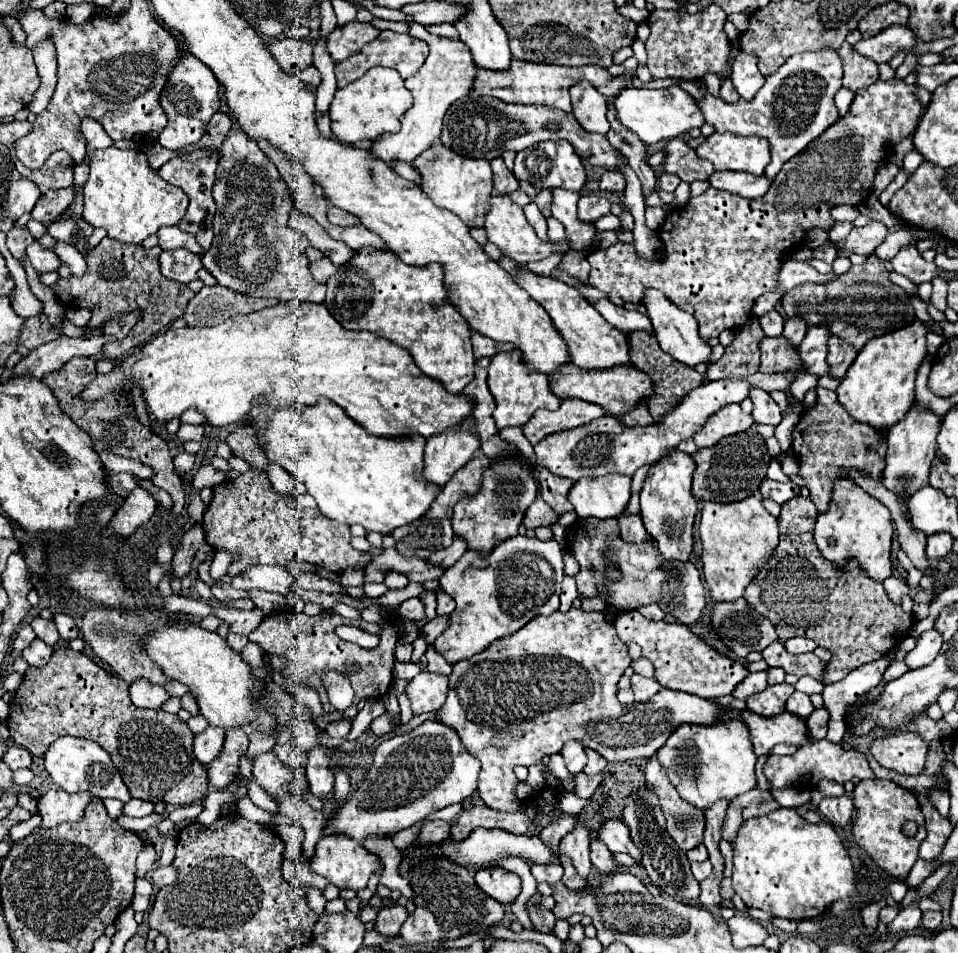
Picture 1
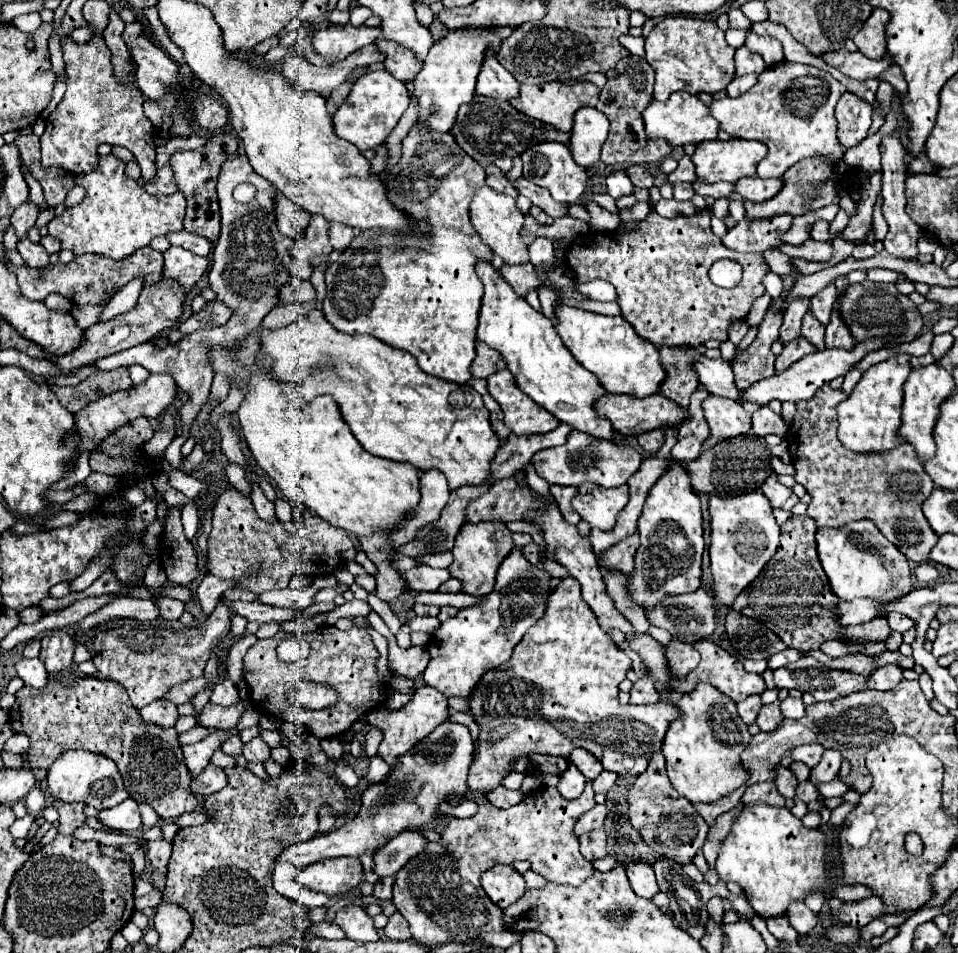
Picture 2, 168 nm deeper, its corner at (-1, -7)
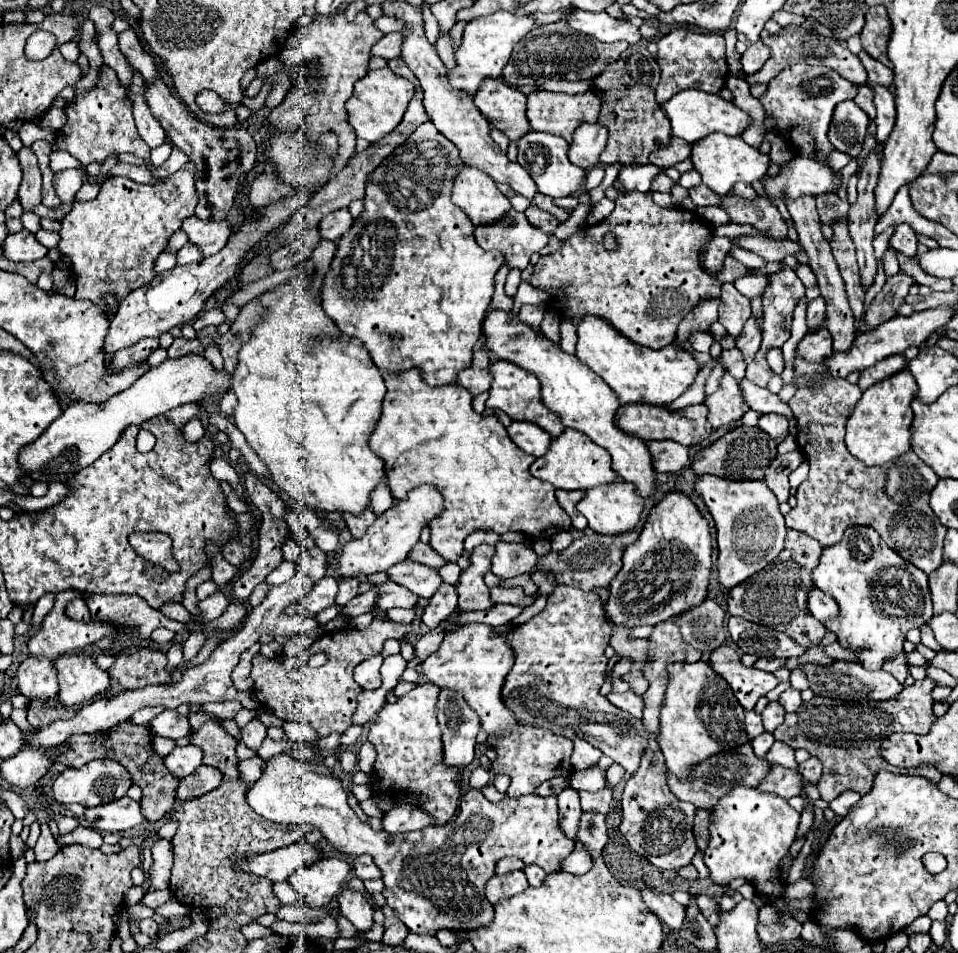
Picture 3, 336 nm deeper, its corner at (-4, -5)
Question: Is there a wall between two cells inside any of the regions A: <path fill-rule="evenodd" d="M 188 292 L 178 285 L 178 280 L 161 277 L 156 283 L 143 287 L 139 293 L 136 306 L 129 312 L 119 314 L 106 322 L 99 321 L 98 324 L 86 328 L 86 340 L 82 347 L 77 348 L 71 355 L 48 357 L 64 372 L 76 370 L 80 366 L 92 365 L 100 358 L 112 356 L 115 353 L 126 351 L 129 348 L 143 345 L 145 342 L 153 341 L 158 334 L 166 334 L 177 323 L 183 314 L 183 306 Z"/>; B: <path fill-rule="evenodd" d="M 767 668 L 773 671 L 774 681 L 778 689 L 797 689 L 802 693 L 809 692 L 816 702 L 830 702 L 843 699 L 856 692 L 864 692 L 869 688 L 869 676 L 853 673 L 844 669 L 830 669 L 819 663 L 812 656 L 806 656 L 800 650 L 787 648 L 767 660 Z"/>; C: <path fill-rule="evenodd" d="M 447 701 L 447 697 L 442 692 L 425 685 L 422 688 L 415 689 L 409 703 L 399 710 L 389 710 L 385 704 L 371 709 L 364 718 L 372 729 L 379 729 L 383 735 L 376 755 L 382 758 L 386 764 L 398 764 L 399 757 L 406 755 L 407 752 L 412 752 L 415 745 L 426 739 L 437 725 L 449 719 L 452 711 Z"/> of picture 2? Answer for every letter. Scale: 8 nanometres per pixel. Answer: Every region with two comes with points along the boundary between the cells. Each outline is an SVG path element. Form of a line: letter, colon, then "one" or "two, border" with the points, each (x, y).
A: one
B: two, border (804, 655), (790, 664), (778, 667), (773, 671)
C: one

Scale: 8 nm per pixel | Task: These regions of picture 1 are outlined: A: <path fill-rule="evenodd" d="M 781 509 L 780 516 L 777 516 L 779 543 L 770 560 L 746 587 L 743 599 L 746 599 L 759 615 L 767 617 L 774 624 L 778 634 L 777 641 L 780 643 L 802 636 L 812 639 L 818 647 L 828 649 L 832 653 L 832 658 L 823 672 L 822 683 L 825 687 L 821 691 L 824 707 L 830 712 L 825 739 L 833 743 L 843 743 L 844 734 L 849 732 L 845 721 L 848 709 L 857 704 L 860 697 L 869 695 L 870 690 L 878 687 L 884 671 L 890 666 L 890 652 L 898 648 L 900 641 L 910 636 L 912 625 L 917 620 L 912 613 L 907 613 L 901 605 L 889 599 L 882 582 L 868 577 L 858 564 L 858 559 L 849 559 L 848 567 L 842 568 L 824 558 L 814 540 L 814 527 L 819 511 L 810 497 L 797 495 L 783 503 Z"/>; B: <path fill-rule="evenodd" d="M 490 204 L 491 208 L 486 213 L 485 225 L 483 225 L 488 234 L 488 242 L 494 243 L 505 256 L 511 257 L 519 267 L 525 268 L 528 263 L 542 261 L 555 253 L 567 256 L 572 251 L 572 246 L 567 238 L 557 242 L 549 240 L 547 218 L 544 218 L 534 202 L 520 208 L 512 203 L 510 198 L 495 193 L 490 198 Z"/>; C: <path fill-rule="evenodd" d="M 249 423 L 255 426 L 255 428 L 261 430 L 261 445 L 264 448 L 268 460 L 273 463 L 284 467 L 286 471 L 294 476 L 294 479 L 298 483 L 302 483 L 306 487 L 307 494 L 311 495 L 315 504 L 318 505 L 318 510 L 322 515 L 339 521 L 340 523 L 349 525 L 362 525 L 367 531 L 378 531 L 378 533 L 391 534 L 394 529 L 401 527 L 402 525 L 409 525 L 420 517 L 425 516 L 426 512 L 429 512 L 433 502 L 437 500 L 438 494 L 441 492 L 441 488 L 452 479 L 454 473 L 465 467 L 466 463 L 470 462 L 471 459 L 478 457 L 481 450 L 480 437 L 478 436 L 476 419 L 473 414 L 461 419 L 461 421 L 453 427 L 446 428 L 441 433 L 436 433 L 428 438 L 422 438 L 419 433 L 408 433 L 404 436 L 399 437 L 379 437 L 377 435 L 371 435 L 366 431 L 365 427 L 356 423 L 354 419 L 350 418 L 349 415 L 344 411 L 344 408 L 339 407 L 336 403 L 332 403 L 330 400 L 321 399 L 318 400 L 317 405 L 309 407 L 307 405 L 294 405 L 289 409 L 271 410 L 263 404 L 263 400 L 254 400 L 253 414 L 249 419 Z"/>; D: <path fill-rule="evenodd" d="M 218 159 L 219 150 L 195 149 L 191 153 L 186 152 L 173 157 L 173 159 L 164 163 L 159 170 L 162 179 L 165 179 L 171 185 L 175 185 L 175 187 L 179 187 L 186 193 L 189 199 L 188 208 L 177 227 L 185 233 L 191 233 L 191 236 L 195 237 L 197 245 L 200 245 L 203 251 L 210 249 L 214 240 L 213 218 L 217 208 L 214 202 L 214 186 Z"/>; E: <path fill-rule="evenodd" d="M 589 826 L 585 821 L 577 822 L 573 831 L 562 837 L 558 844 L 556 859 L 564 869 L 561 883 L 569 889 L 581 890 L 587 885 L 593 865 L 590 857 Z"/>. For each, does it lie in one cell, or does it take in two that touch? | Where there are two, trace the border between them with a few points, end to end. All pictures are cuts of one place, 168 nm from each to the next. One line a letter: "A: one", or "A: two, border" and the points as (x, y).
A: two, border (888, 655), (865, 662), (838, 680), (829, 682), (825, 686)
B: two, border (523, 208), (522, 212), (533, 230), (539, 237), (548, 240)
C: two, border (427, 438), (422, 451), (422, 475), (440, 488)
D: one
E: two, border (557, 859), (565, 855), (577, 874), (585, 880)

